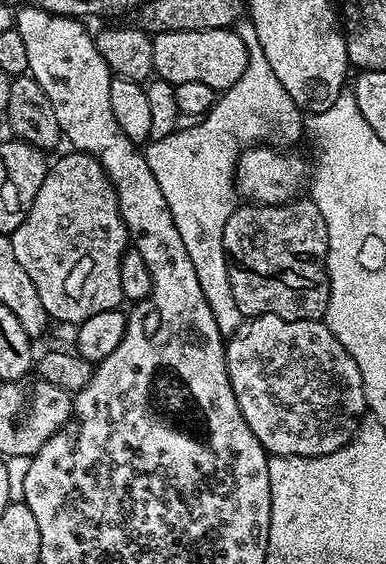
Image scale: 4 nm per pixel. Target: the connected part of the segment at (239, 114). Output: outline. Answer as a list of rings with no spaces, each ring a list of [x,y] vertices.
[[[242,20],[236,29],[248,50],[244,76],[240,76],[232,88],[221,91],[214,107],[191,121],[194,122],[191,126],[183,125],[173,134],[153,139],[144,150],[148,168],[152,168],[152,176],[156,176],[156,184],[160,184],[164,200],[168,200],[172,220],[176,220],[176,229],[184,239],[184,249],[192,260],[196,280],[200,280],[204,300],[208,300],[208,308],[212,308],[216,328],[220,328],[224,336],[235,334],[244,321],[240,304],[236,304],[236,295],[232,292],[232,280],[228,276],[230,261],[224,248],[224,224],[228,224],[228,216],[236,205],[234,171],[240,153],[238,138],[243,138],[246,144],[266,144],[274,140],[270,138],[294,138],[302,130],[303,114],[292,96],[288,96],[284,84],[276,80],[276,72],[272,72],[264,48],[260,48],[253,24]]]

